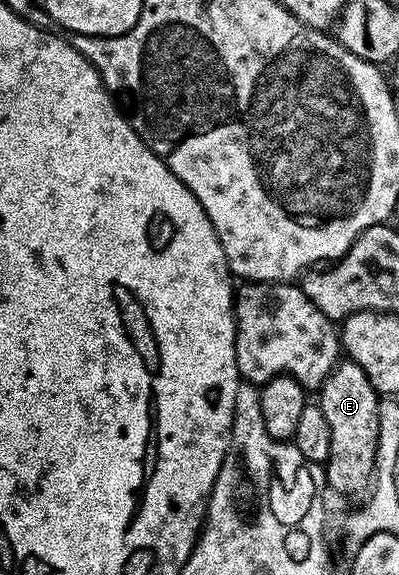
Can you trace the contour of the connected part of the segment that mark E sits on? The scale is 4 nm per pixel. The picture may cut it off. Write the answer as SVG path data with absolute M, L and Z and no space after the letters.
M347 358L335 365L322 388L318 389L317 403L321 410L325 410L329 430L333 430L329 458L325 465L327 487L334 495L336 492L339 496L362 497L372 487L375 474L375 459L379 449L381 397L369 382L365 370L361 370L361 366Z

